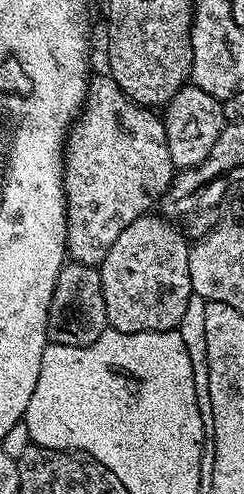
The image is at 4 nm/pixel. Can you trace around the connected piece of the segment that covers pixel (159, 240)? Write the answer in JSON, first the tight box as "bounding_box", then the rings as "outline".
{"bounding_box":[97,215,193,333],"outline":[[[162,215],[138,217],[121,231],[117,243],[109,247],[109,255],[97,267],[110,328],[122,333],[156,333],[178,326],[193,296],[189,279],[191,251],[183,236],[184,230]]]}

